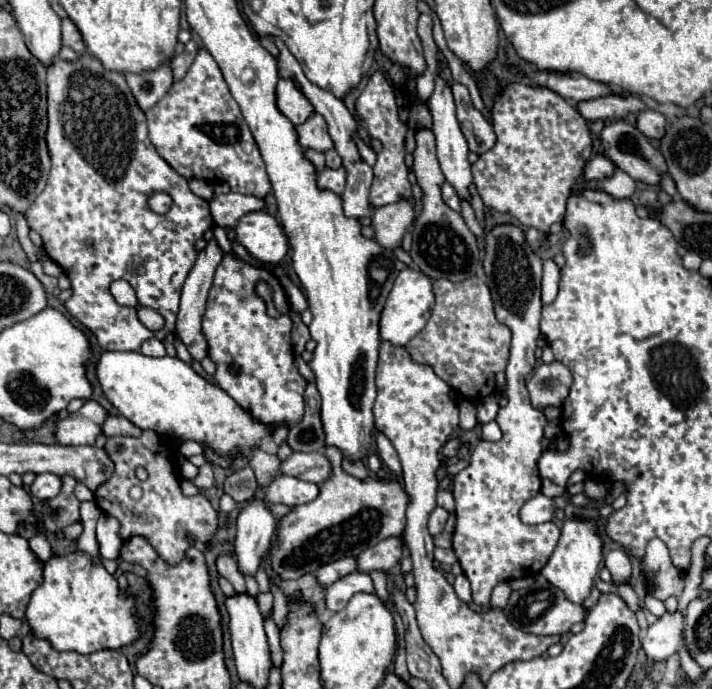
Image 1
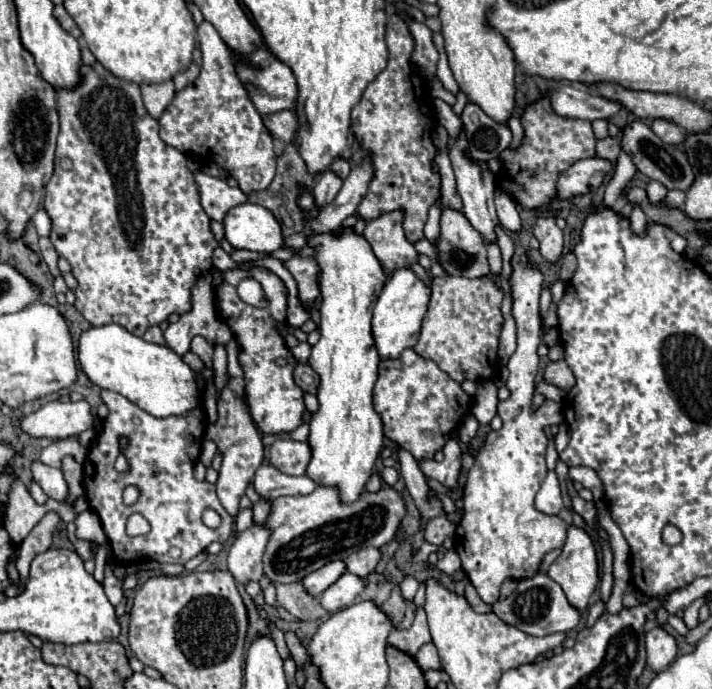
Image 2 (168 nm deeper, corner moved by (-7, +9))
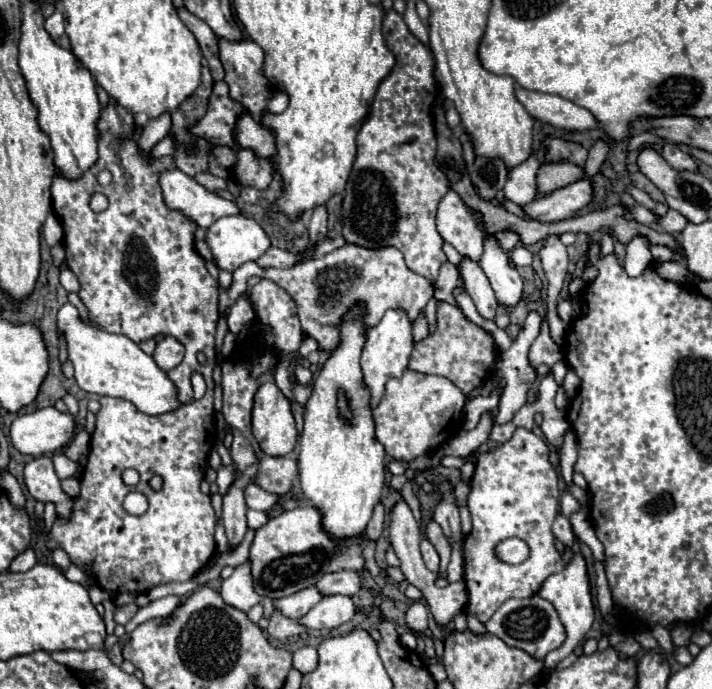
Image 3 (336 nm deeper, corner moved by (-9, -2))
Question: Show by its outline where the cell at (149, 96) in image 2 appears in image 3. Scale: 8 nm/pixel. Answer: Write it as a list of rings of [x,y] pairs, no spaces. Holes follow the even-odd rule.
[[[164,112],[164,116],[158,116],[156,120],[148,120],[148,122],[142,126],[142,136],[140,136],[140,140],[138,140],[140,150],[142,150],[144,154],[148,154],[148,152],[154,148],[154,144],[156,144],[158,140],[162,140],[162,138],[170,132],[170,128],[172,128],[172,118],[170,118],[168,112]]]

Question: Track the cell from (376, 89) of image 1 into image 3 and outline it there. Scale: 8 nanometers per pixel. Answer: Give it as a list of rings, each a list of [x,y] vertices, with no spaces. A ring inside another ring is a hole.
[[[390,10],[384,14],[384,26],[382,34],[386,38],[388,48],[396,56],[394,70],[382,80],[370,114],[366,122],[362,124],[358,132],[358,156],[350,174],[350,180],[346,184],[344,202],[342,202],[342,236],[350,244],[366,246],[366,248],[384,248],[384,246],[396,246],[408,264],[410,270],[426,276],[428,280],[436,280],[438,268],[442,262],[446,262],[446,256],[442,252],[442,238],[436,230],[436,208],[442,196],[450,190],[446,174],[436,166],[436,134],[432,124],[432,106],[438,96],[436,80],[434,80],[434,56],[432,52],[408,30],[408,26],[402,20],[402,14],[396,10]]]

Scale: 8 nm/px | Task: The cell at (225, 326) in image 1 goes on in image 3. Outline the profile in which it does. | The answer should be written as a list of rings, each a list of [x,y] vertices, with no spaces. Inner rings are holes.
[[[274,378],[264,380],[254,396],[252,434],[268,456],[286,456],[296,444],[292,402],[282,394]]]

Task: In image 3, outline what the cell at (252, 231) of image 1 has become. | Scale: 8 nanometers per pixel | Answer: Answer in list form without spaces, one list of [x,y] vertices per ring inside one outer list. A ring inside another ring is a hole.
[[[224,216],[208,228],[206,238],[218,268],[234,272],[248,260],[258,260],[268,248],[270,240],[256,220],[238,216]]]

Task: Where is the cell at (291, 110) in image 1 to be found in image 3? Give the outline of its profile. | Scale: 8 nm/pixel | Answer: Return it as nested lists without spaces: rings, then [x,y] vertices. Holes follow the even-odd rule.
[[[220,38],[220,60],[226,72],[226,82],[230,86],[230,98],[238,100],[246,106],[252,116],[256,116],[256,122],[260,122],[260,116],[264,112],[284,112],[288,106],[288,94],[286,92],[272,92],[268,88],[268,80],[264,80],[264,50],[254,40],[244,42],[228,42]]]

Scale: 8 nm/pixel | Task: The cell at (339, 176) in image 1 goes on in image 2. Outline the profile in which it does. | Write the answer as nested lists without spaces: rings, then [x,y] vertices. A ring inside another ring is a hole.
[[[326,171],[318,177],[314,189],[312,189],[312,195],[314,195],[314,203],[316,207],[324,207],[328,205],[330,201],[334,201],[334,197],[338,195],[338,189],[342,187],[342,179],[338,175],[334,175],[332,171]]]

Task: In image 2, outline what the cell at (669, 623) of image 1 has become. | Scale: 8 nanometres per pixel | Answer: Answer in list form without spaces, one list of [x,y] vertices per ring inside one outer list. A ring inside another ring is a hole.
[[[662,627],[646,633],[646,663],[654,673],[666,669],[676,659],[676,653],[678,647],[674,637],[668,635]]]

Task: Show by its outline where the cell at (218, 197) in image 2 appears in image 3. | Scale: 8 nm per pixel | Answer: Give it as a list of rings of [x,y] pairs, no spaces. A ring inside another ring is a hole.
[[[180,170],[162,172],[160,186],[164,192],[164,202],[188,218],[192,218],[198,226],[208,228],[222,216],[240,214],[236,202],[220,198],[216,192],[206,190],[194,178],[186,176]]]

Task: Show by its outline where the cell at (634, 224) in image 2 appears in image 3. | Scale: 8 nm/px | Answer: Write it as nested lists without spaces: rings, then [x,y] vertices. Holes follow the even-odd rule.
[[[634,236],[628,242],[626,248],[626,258],[624,258],[624,270],[628,276],[640,276],[644,268],[652,262],[652,252],[650,252],[650,242],[646,236]]]

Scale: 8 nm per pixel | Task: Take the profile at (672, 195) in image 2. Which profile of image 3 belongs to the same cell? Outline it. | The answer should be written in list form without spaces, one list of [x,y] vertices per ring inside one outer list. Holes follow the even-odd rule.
[[[668,208],[666,216],[658,218],[658,226],[660,226],[664,232],[670,232],[670,234],[680,234],[686,224],[688,224],[688,220],[686,220],[680,212],[676,212],[676,210],[672,210],[672,208]]]

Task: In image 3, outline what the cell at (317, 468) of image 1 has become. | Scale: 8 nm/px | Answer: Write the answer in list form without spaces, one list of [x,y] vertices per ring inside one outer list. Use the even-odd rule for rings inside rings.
[[[264,456],[254,482],[268,492],[284,494],[298,480],[298,462],[290,456]]]

